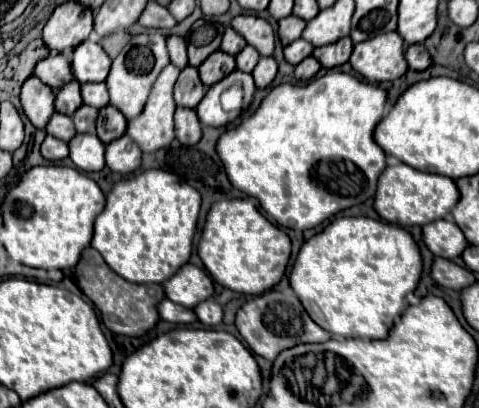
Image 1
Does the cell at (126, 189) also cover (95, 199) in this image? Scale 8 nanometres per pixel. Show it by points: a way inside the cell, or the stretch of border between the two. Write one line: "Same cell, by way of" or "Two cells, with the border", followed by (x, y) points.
Two cells, with the border (90, 247), (94, 234), (95, 220), (97, 219), (97, 216), (99, 216), (99, 214), (103, 212), (106, 206), (106, 194)

